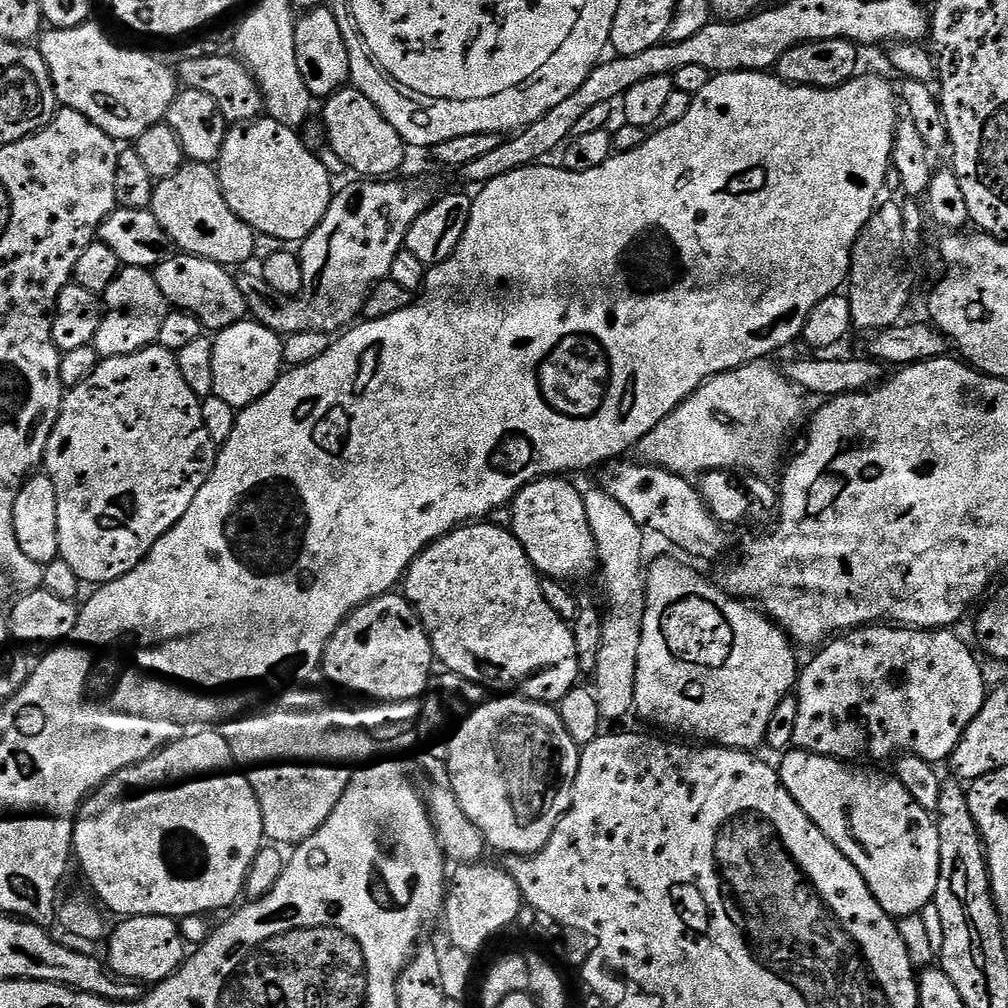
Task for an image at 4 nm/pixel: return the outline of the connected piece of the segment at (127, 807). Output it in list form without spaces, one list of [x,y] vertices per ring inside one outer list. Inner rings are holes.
[[[220,730],[193,731],[149,760],[114,774],[80,805],[72,835],[75,863],[80,863],[89,886],[96,891],[95,899],[116,918],[181,918],[211,914],[219,908],[231,909],[240,892],[242,896],[245,891],[250,866],[264,844],[262,806],[258,806],[258,798],[254,798],[244,773],[237,769]]]

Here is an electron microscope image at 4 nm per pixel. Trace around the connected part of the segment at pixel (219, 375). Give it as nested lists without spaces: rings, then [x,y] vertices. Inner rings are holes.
[[[251,318],[239,320],[234,326],[219,329],[214,346],[214,390],[212,395],[230,402],[238,410],[249,408],[274,387],[285,371],[284,341],[279,332]]]

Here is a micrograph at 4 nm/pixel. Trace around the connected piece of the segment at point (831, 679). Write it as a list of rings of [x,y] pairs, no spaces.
[[[881,622],[829,639],[819,649],[821,652],[799,669],[794,689],[798,719],[794,721],[792,748],[845,762],[891,761],[897,754],[911,754],[933,762],[947,761],[966,726],[982,710],[986,695],[986,672],[980,669],[963,638],[954,633]]]

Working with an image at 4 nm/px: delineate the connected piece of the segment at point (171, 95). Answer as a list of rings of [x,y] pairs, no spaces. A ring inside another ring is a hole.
[[[95,22],[79,24],[76,28],[53,28],[39,37],[38,47],[50,70],[56,99],[70,110],[78,110],[117,142],[135,142],[150,126],[161,123],[170,110],[178,91],[178,76],[160,60],[144,52],[131,52],[108,41],[108,36]]]

